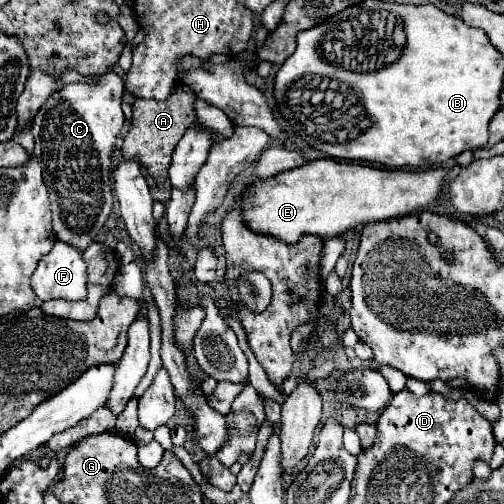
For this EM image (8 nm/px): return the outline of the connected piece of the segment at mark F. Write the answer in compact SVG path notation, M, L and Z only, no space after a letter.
M57 241L47 253L33 277L31 287L41 301L49 299L67 299L79 301L87 295L87 267L81 257L81 251Z

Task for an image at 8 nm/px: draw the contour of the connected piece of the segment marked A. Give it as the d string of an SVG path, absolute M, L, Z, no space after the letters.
M179 85L175 93L167 101L155 101L155 99L137 99L133 105L133 119L129 125L129 133L123 141L123 159L135 159L141 165L141 173L147 179L149 191L155 201L169 201L171 197L171 183L167 177L167 169L171 163L171 155L179 139L183 137L185 129L191 127L197 121L197 115L193 111L197 95L185 85Z

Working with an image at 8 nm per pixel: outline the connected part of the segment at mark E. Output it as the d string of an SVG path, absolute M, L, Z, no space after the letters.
M315 159L305 163L303 167L289 169L283 173L277 173L269 179L255 179L245 183L243 189L243 223L249 229L255 229L259 235L271 235L283 243L297 243L301 235L319 235L319 237L335 237L343 235L349 229L355 229L357 225L373 223L373 221L385 221L391 217L409 215L415 209L423 209L435 195L439 193L445 179L445 169L431 169L421 173L411 171L385 171L385 169L373 169L367 165L357 163L341 163L335 159Z

